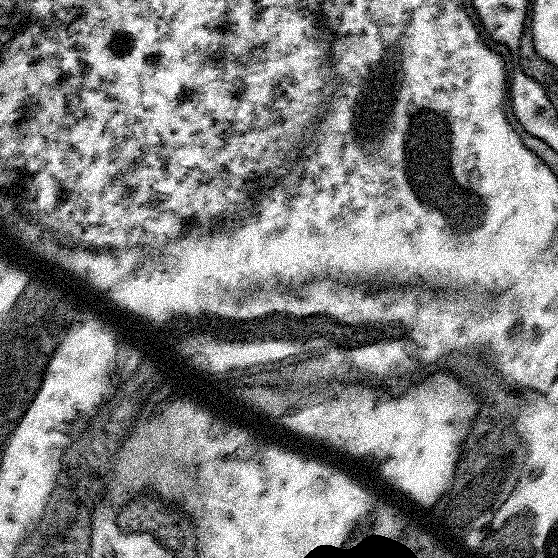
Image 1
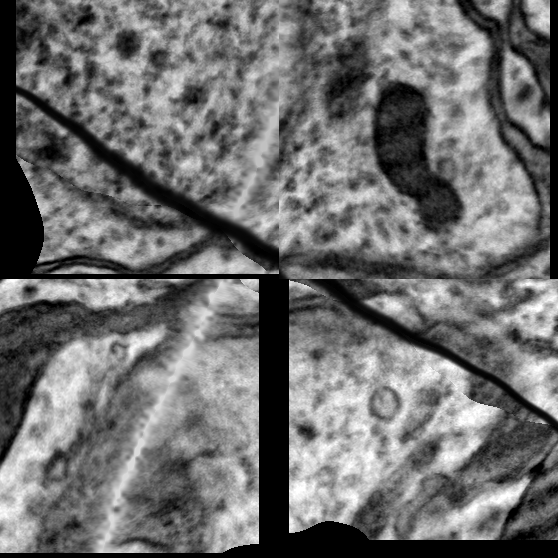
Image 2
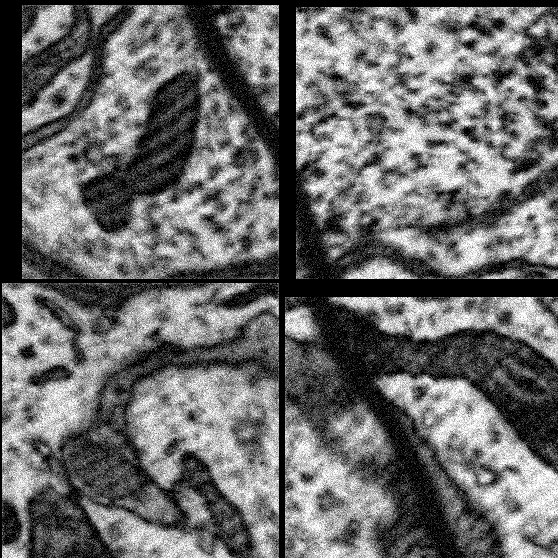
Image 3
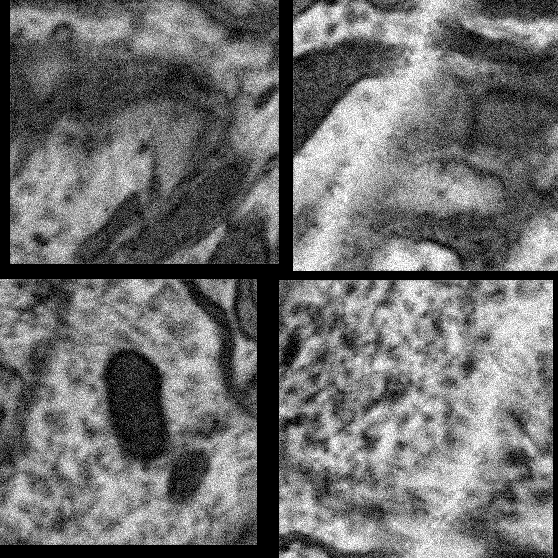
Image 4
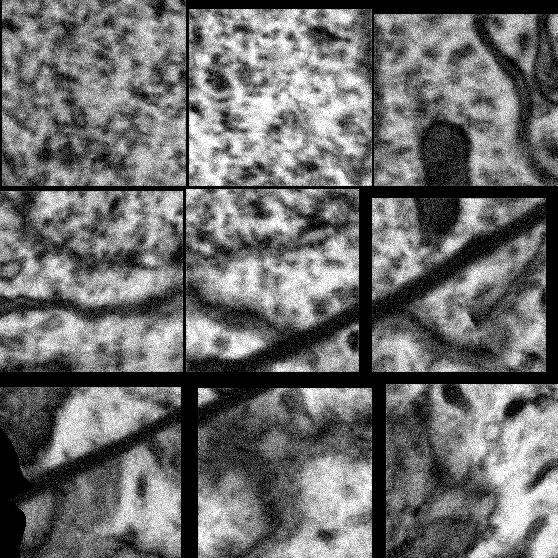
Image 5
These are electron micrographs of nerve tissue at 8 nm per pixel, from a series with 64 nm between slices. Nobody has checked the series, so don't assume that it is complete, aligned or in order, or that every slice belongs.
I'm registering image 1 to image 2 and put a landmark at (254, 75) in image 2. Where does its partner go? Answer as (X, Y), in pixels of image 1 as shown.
(256, 79)

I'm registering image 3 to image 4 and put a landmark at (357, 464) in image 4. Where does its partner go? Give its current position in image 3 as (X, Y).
(472, 187)

